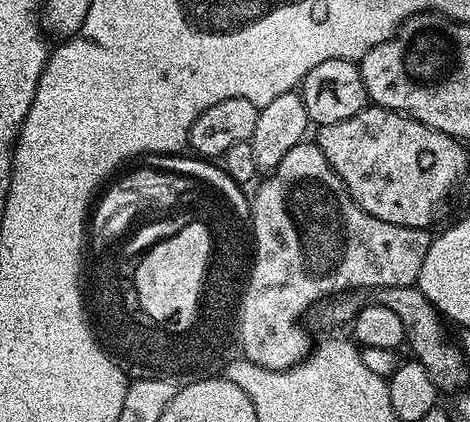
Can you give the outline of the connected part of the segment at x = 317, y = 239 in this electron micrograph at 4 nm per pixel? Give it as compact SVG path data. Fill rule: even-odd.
M304 139L299 141L297 147L292 147L285 155L285 159L281 159L281 163L277 163L277 167L270 170L258 182L258 185L259 190L256 191L255 197L253 195L253 200L250 202L251 221L256 233L256 255L259 256L259 259L258 268L255 269L254 281L251 281L250 292L247 294L246 309L243 314L243 337L246 342L243 357L246 360L257 363L266 369L288 369L298 365L307 358L308 353L313 348L313 340L311 341L310 335L303 330L303 325L299 322L306 315L307 308L310 305L312 307L318 306L324 299L333 297L337 293L374 291L376 289L388 289L394 285L415 285L418 282L421 263L425 263L425 251L429 244L428 230L401 227L397 223L385 223L381 219L369 215L369 211L362 209L351 198L345 183L337 175L337 171L333 171L329 159L325 159L325 155L319 150L318 144L314 140Z

